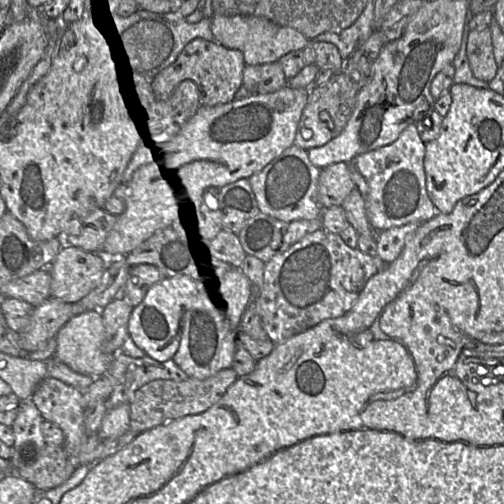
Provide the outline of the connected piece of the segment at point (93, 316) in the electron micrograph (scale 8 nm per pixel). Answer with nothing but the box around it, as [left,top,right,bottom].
[54,310,113,378]

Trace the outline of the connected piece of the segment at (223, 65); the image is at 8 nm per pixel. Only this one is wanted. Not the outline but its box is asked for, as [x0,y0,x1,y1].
[149,38,245,107]

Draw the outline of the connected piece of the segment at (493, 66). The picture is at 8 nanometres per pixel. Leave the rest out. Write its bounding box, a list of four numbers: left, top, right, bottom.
[466,28,499,82]

